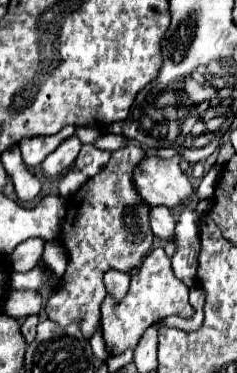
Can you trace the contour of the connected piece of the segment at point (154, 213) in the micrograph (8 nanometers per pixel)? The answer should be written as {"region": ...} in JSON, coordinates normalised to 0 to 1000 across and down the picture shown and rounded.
{"region":[[[646,555],[629,566],[629,592],[637,592],[637,614],[662,635],[722,646],[730,641],[730,619],[738,619],[738,587],[722,576],[722,566],[705,555]]]}

